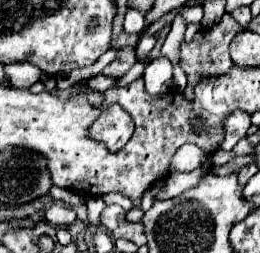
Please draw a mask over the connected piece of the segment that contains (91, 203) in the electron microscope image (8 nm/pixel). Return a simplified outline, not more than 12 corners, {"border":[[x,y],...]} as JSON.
{"border":[[86,196],[88,220],[100,226],[104,200],[100,196]]}

